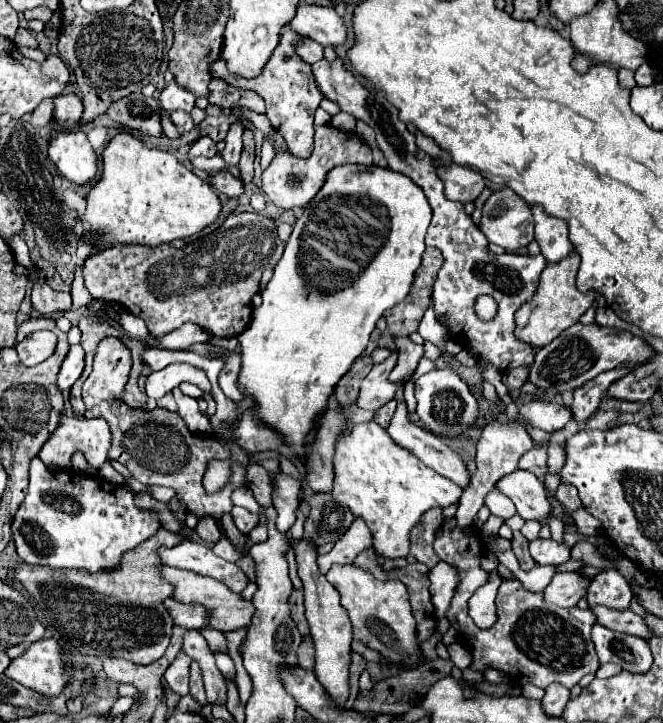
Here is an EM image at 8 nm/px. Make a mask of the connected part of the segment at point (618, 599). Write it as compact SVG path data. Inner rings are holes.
M603 570L591 580L587 592L587 604L593 606L607 606L611 610L629 610L631 608L631 590L627 580L617 570Z

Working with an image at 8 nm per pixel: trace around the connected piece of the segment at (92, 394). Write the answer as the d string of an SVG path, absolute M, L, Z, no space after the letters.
M105 338L97 348L93 370L83 384L83 400L87 406L85 418L105 418L111 428L113 440L109 448L109 460L117 460L119 464L127 466L133 472L133 476L143 484L173 488L181 498L181 502L185 504L187 512L195 514L197 518L211 516L219 520L223 512L231 512L233 508L231 492L245 484L245 466L233 464L229 482L219 492L207 494L203 488L203 476L207 464L211 460L227 460L229 450L211 436L205 438L189 432L181 416L175 412L167 412L161 408L145 412L123 404L119 396L125 388L129 368L131 368L131 356L127 346L121 344L117 338Z

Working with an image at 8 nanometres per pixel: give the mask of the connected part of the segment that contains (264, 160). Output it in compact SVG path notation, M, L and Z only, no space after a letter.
M265 142L265 144L261 146L261 154L259 154L259 162L261 162L261 170L265 170L265 168L267 168L269 164L271 164L273 156L275 156L275 152L273 152L273 144L271 144L271 142Z

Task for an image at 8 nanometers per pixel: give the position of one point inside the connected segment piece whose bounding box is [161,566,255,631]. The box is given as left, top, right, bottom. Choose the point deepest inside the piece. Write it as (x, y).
(230, 612)

